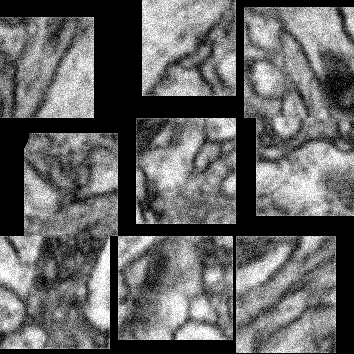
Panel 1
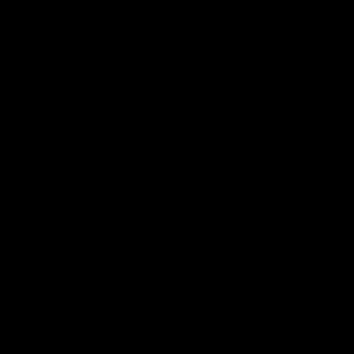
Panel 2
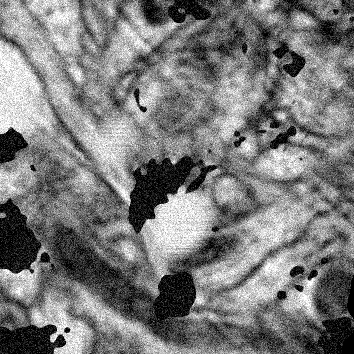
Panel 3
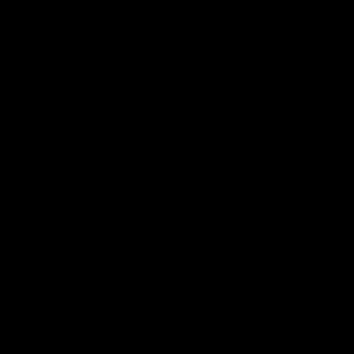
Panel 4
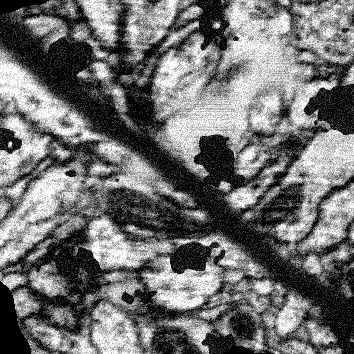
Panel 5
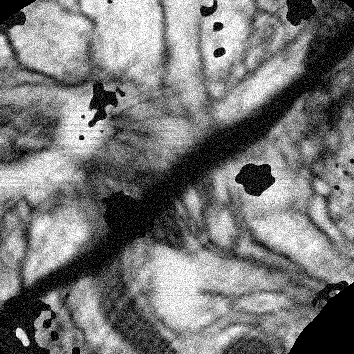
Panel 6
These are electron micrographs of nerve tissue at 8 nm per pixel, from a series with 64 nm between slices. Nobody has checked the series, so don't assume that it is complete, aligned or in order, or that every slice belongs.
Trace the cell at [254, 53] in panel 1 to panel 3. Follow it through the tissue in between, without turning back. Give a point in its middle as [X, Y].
[270, 133]

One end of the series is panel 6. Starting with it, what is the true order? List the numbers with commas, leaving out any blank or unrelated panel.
6, 3, 5, 1

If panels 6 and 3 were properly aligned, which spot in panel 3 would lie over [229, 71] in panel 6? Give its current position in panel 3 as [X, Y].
[83, 53]

